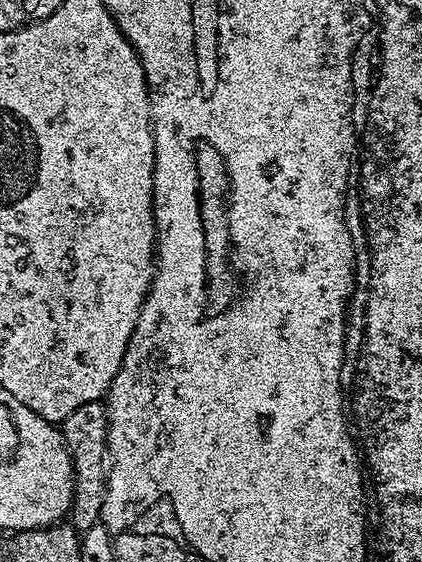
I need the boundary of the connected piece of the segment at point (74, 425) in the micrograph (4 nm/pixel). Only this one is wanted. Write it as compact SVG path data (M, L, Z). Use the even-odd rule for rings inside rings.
M101 401L86 402L86 406L78 406L74 414L70 414L62 422L64 440L68 443L68 453L72 455L72 471L74 487L72 489L72 507L70 523L77 533L82 534L96 524L101 523L104 490L108 487L108 410Z

